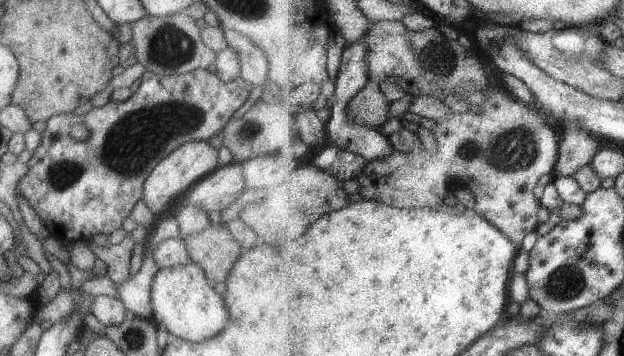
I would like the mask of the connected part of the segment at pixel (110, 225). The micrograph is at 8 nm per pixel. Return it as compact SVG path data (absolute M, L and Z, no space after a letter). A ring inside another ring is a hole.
M196 69L190 72L185 72L179 75L155 75L154 73L145 70L140 77L140 86L136 89L131 96L122 102L109 100L107 103L100 107L92 108L85 114L75 116L72 113L65 115L54 115L45 120L45 129L40 133L39 146L34 150L29 160L26 162L27 172L18 180L18 194L27 200L27 203L33 211L37 214L37 217L43 221L46 230L49 235L55 239L65 243L79 242L90 238L93 234L109 234L115 229L121 227L121 221L128 217L129 211L137 201L139 201L142 194L142 183L145 178L151 173L151 170L161 161L164 157L167 157L176 147L181 144L194 142L194 141L208 141L208 139L218 134L222 127L231 119L231 115L241 107L241 104L245 103L247 97L249 97L249 91L251 86L246 84L241 78L237 77L230 82L223 83L217 74L210 73L206 69ZM83 123L87 128L88 135L83 141L75 141L69 136L70 126L73 124Z

